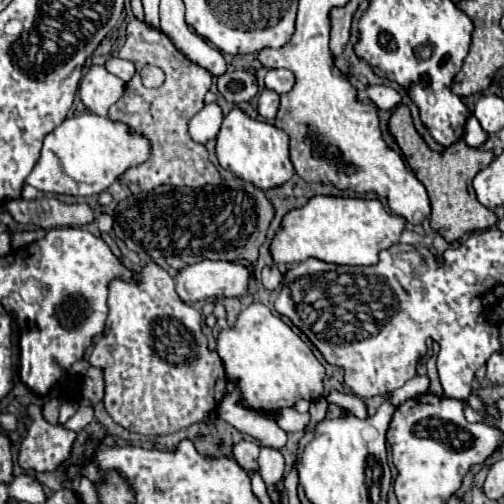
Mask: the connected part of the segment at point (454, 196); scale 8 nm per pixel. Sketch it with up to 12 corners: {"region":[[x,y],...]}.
{"region":[[410,108],[390,132],[432,202],[430,226],[446,242],[498,222],[472,178],[494,158],[464,140],[432,152]]}

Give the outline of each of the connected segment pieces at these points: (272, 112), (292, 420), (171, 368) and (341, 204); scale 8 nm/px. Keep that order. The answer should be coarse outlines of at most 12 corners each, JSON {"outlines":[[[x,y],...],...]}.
{"outlines":[[[266,88],[258,98],[258,112],[264,120],[272,122],[280,94]],[[290,406],[276,412],[276,422],[286,432],[306,428],[308,414]],[[158,264],[112,280],[104,372],[116,424],[166,436],[228,378]],[[312,196],[286,212],[276,264],[370,266],[404,220],[380,200]]]}

